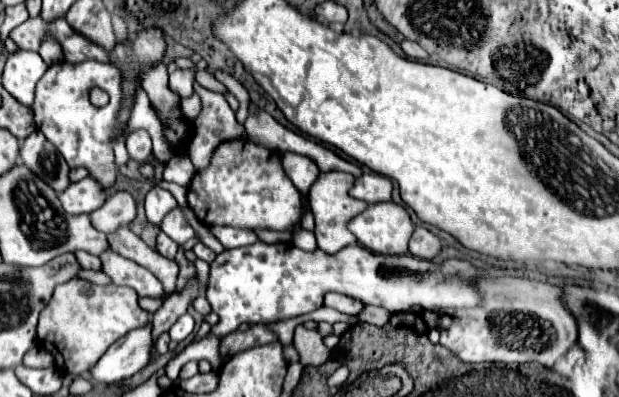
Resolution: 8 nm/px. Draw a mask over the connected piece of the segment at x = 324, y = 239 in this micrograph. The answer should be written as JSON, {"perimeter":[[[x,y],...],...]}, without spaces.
{"perimeter":[[[324,172],[324,174],[318,176],[318,180],[310,188],[308,200],[310,200],[310,210],[314,214],[314,220],[316,220],[314,234],[316,234],[316,240],[318,240],[318,248],[324,250],[326,254],[336,254],[338,250],[356,242],[354,234],[350,234],[346,224],[348,224],[350,218],[360,214],[368,204],[348,196],[348,190],[350,190],[352,184],[354,184],[354,176],[350,176],[346,172]]]}

